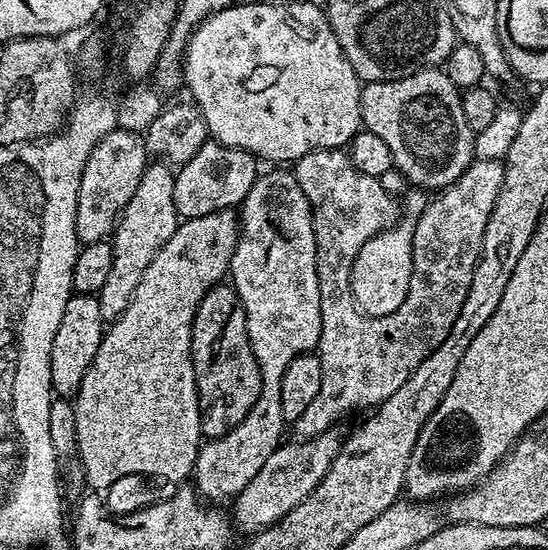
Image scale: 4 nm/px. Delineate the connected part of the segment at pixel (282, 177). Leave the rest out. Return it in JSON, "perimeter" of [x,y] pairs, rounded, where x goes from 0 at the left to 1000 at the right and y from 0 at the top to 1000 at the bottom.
{"perimeter":[[[496,305],[491,316],[476,315],[434,382],[438,400],[438,435],[431,440],[420,485],[420,518],[438,540],[442,560],[449,567],[449,604],[456,611],[456,633],[471,655],[478,684],[478,705],[464,742],[449,749],[449,764],[434,771],[412,793],[381,796],[370,805],[358,831],[354,884],[374,907],[429,907],[432,898],[471,865],[485,829],[513,809],[511,775],[511,700],[515,676],[544,647],[571,642],[582,631],[588,604],[588,560],[580,538],[580,495],[577,493],[577,438],[569,380],[558,364],[558,349],[544,335],[538,315],[526,305]]]}

